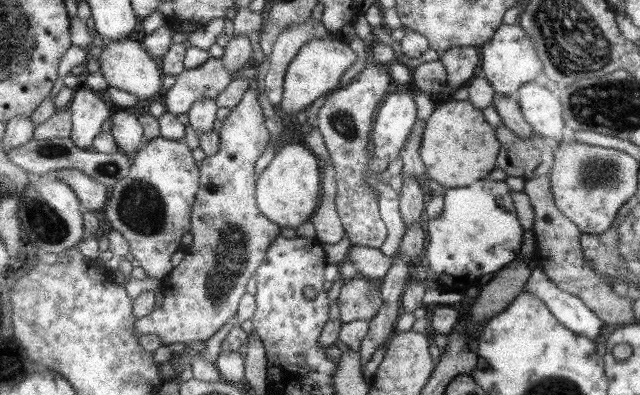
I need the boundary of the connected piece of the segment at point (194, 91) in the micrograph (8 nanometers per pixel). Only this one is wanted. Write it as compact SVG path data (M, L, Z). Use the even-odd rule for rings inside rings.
M210 57L204 64L192 70L184 69L179 72L175 83L162 92L160 99L168 114L172 116L186 114L195 100L200 98L215 100L235 75L242 75L250 84L250 89L254 89L254 74L256 69L250 66L243 67L237 74L230 74L224 70L220 59Z

